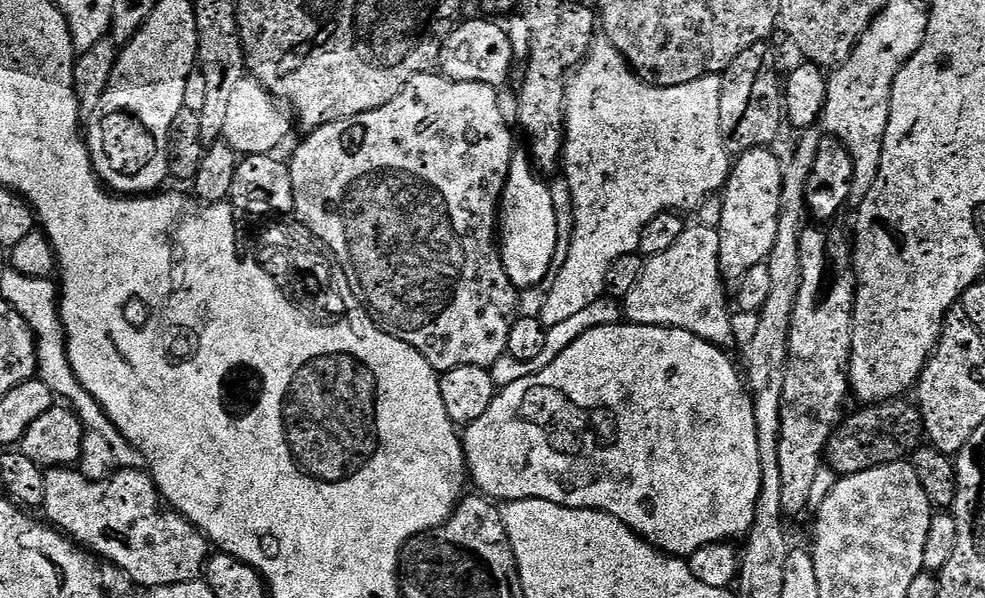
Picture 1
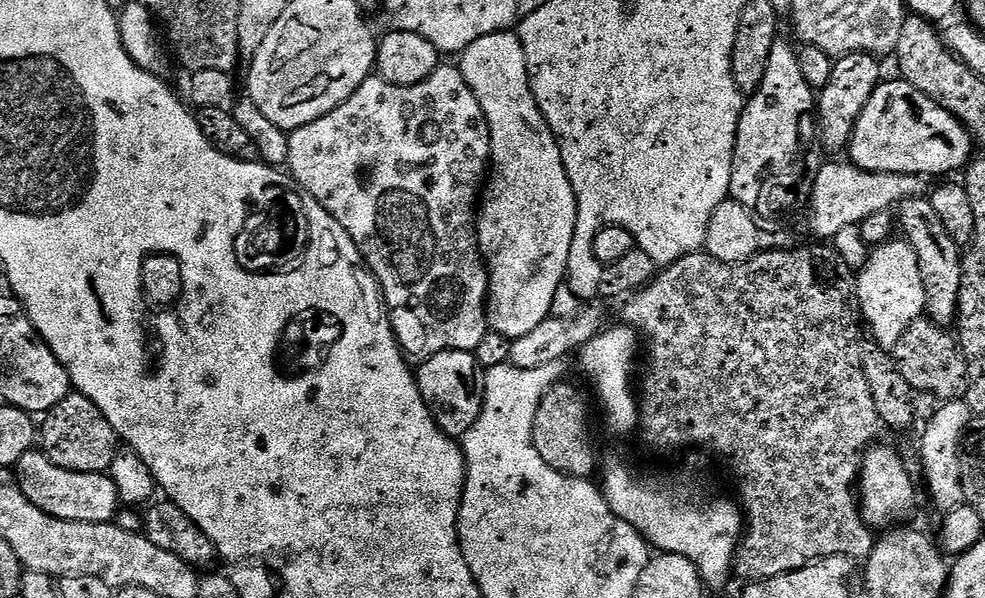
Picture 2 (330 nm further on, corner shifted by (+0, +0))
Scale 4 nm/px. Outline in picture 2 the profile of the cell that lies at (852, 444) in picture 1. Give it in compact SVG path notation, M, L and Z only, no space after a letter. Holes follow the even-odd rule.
M921 318L912 323L902 334L894 349L897 364L900 365L902 378L910 382L917 393L929 392L937 396L940 402L961 400L968 394L968 359L960 346L959 339L952 336L947 327L934 323L933 320Z

